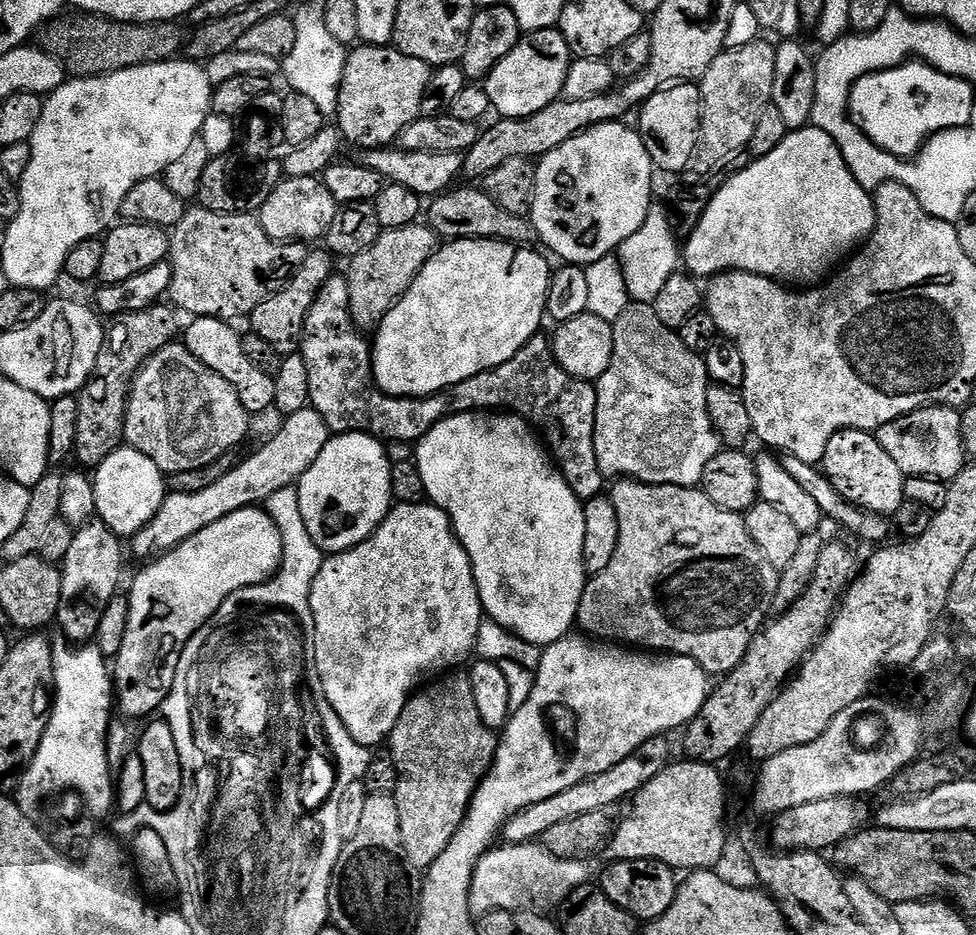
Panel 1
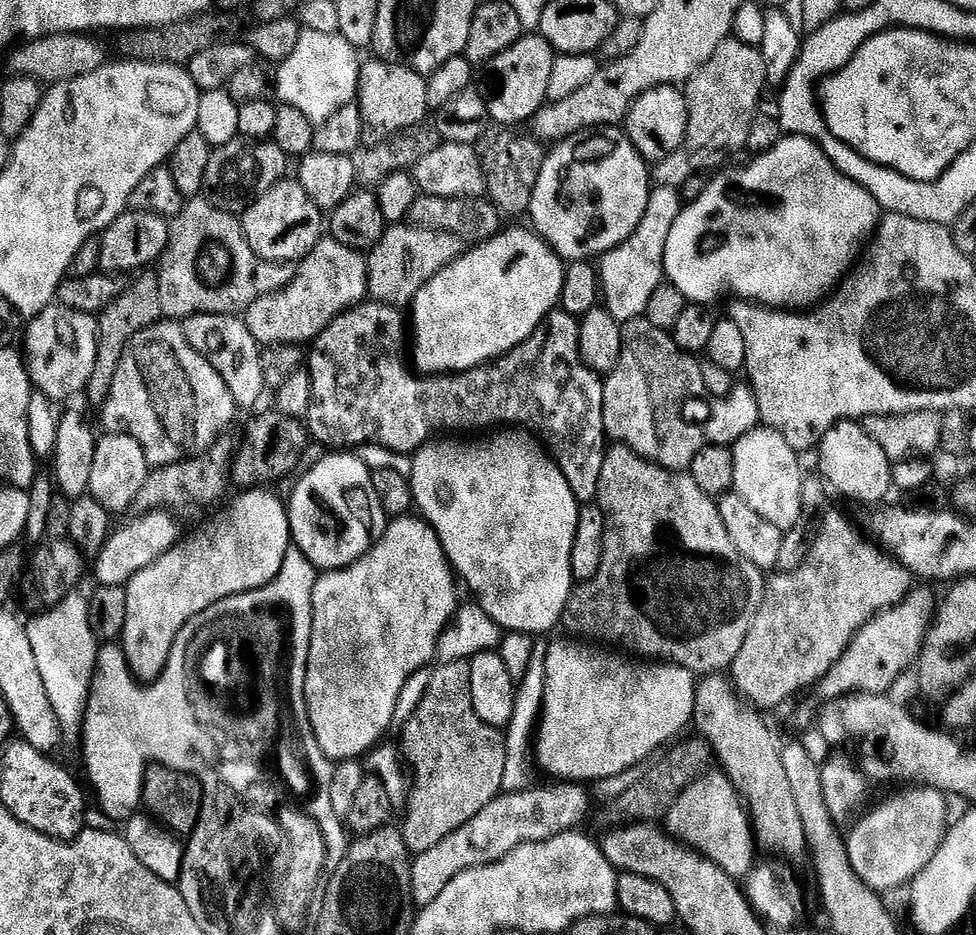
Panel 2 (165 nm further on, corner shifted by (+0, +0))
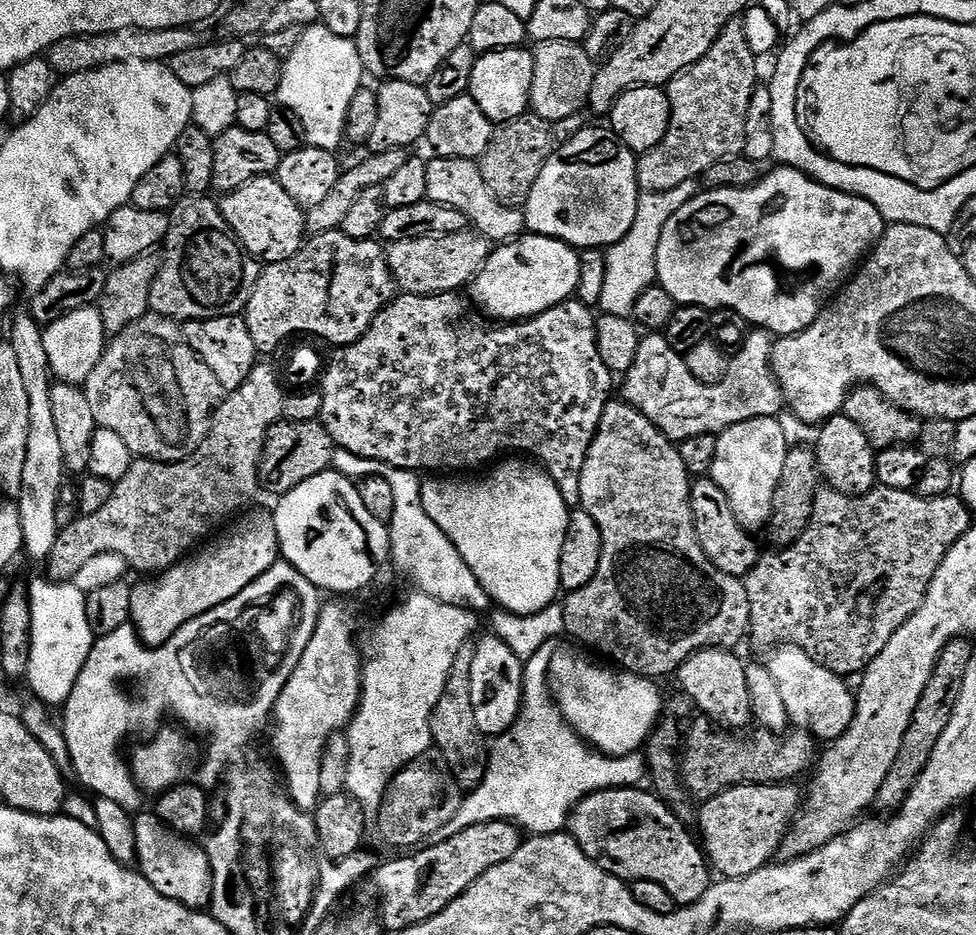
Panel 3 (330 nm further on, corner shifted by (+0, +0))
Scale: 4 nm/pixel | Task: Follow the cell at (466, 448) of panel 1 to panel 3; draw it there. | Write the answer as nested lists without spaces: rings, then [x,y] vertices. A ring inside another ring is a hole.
[[[504,458],[492,470],[493,472],[489,476],[480,476],[477,480],[464,480],[468,478],[461,478],[456,474],[436,474],[431,478],[425,479],[428,481],[424,485],[419,485],[418,488],[422,494],[422,506],[426,510],[426,514],[430,514],[434,518],[438,530],[442,530],[442,534],[446,534],[446,538],[450,538],[450,542],[454,542],[458,554],[462,554],[466,566],[470,566],[470,570],[474,570],[474,578],[478,578],[478,582],[482,582],[489,601],[493,605],[505,608],[508,612],[517,612],[523,616],[534,614],[538,610],[542,610],[554,603],[557,599],[556,592],[559,593],[561,591],[560,579],[558,578],[558,558],[562,558],[562,542],[566,542],[570,509],[568,503],[562,498],[558,486],[553,482],[551,474],[545,472],[539,463],[529,462],[524,458]]]

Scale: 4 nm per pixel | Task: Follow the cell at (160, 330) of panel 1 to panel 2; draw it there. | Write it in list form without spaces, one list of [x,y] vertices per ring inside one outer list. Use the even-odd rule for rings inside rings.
[[[148,270],[137,275],[129,283],[127,290],[109,307],[99,313],[99,332],[97,334],[97,360],[94,362],[93,373],[87,384],[87,391],[106,394],[114,382],[114,374],[120,365],[126,346],[142,330],[161,323],[164,311],[160,297],[160,277],[155,271]]]

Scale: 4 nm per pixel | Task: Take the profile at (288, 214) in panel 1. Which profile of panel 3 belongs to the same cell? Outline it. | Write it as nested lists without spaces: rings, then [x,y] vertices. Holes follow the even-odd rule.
[[[275,175],[259,176],[246,186],[238,186],[238,190],[221,195],[218,200],[222,218],[234,230],[245,252],[256,257],[265,265],[286,262],[286,258],[294,258],[298,250],[306,243],[306,212],[282,190]]]

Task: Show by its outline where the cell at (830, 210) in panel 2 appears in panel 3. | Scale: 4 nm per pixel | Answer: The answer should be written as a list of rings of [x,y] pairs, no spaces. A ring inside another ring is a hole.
[[[776,166],[772,173],[761,175],[760,181],[750,185],[749,188],[714,188],[701,191],[682,210],[666,222],[662,230],[662,238],[658,242],[658,258],[656,259],[656,279],[659,287],[665,288],[670,294],[670,298],[676,300],[677,305],[696,305],[698,307],[715,310],[718,308],[729,308],[742,318],[746,318],[749,325],[763,330],[773,337],[793,336],[802,330],[806,330],[816,321],[818,314],[823,310],[824,305],[832,299],[833,295],[844,287],[846,281],[860,267],[862,261],[868,253],[876,247],[880,241],[886,227],[886,221],[882,214],[875,208],[869,200],[861,196],[854,196],[850,192],[839,192],[837,188],[831,188],[813,180],[802,170],[789,168],[787,166]]]

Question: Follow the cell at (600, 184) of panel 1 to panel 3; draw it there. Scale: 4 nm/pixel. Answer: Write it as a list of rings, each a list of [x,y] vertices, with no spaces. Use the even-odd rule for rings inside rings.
[[[611,127],[582,129],[577,136],[570,137],[561,148],[559,145],[546,162],[546,166],[542,166],[542,174],[538,174],[538,182],[534,182],[534,190],[530,190],[530,198],[522,209],[527,231],[561,240],[563,244],[570,244],[577,250],[604,250],[626,238],[626,234],[630,234],[630,226],[634,226],[634,214],[638,214],[641,194],[636,173],[637,159],[637,153],[631,152],[616,137]]]

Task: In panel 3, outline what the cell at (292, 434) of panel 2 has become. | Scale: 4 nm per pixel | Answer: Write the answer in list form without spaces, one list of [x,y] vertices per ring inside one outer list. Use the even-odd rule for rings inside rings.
[[[282,418],[268,428],[268,437],[264,439],[264,456],[260,459],[260,483],[273,492],[273,497],[285,496],[290,490],[302,486],[302,482],[329,471],[332,468],[333,451],[330,434],[319,420],[294,422]]]

